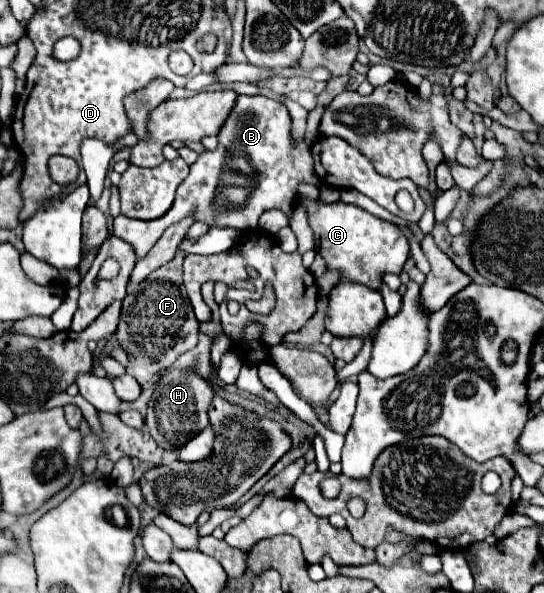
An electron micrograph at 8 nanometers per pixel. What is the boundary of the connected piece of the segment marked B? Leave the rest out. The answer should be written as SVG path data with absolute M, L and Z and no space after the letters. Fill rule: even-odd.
M238 95L232 113L224 121L224 129L218 133L218 147L202 151L200 159L190 167L190 175L180 183L172 209L154 221L140 221L118 215L112 225L112 233L128 241L138 259L142 259L160 235L172 225L184 219L184 215L196 215L196 221L204 221L210 227L232 229L256 229L258 219L268 209L280 209L288 213L296 197L300 183L318 185L314 173L310 143L292 139L292 119L288 109L270 97ZM226 173L242 173L244 187L230 187L224 183Z

